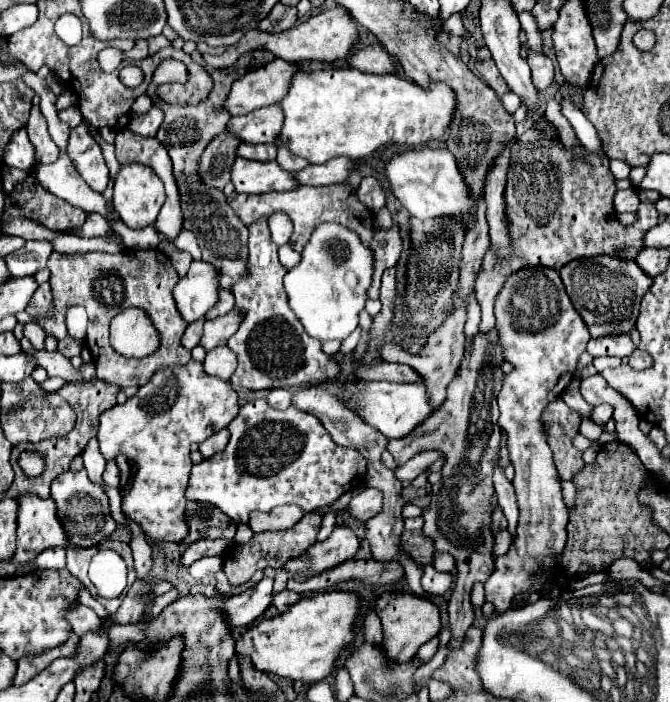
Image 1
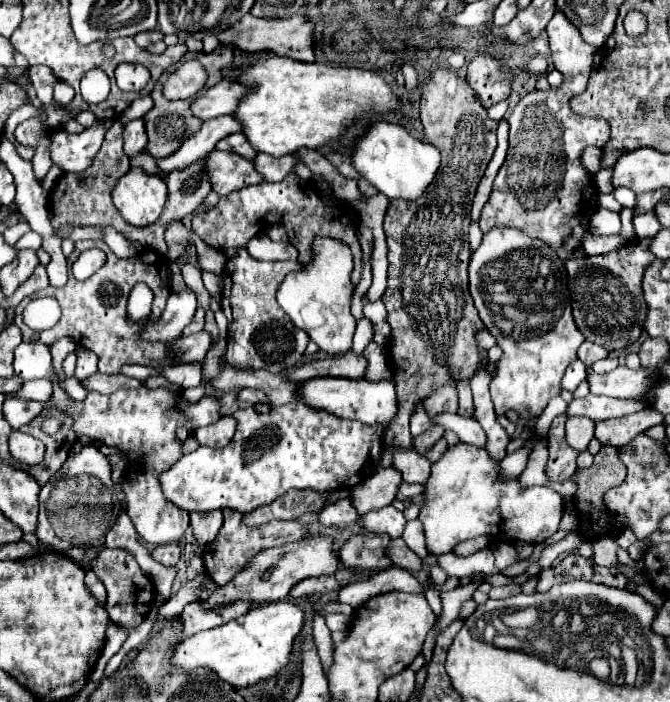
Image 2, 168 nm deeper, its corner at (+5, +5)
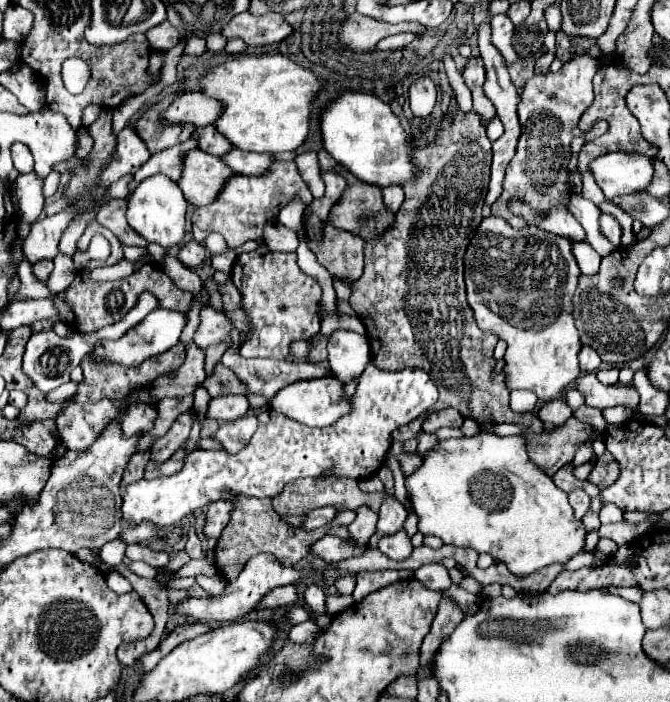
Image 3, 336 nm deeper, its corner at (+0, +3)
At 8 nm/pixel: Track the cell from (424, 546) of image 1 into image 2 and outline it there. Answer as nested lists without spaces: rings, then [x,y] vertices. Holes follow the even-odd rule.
[[[377,533],[351,535],[337,553],[339,563],[343,567],[361,569],[361,571],[387,569],[391,567],[391,561],[385,555],[387,543],[389,543],[387,535],[377,535]]]

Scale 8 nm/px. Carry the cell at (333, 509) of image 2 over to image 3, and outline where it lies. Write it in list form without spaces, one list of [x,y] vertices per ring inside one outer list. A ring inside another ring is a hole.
[[[332,507],[316,509],[316,511],[308,513],[308,517],[306,517],[306,521],[304,521],[302,529],[314,531],[314,529],[318,529],[318,527],[324,527],[324,525],[328,525],[328,523],[336,517],[336,513],[338,513],[338,511],[336,511],[336,509],[332,509]]]

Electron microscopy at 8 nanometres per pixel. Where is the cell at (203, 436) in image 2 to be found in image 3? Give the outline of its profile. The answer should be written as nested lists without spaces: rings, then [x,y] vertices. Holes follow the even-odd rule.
[[[246,415],[236,421],[222,423],[220,429],[212,435],[212,439],[220,441],[220,445],[228,453],[238,453],[248,443],[248,439],[254,435],[254,431],[256,431],[256,417]]]

